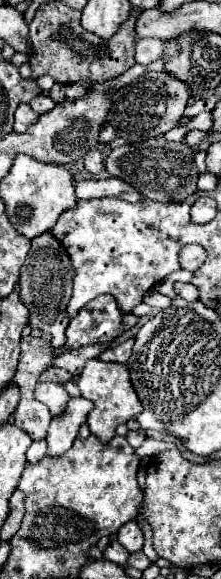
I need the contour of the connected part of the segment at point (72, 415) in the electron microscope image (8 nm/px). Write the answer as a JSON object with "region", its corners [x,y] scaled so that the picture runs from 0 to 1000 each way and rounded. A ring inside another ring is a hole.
{"region":[[[312,687],[294,712],[231,725],[231,736],[222,736],[222,746],[204,756],[213,760],[213,788],[258,791],[330,770],[357,736],[385,732],[385,722],[412,712],[412,705],[421,705],[412,691]]]}

